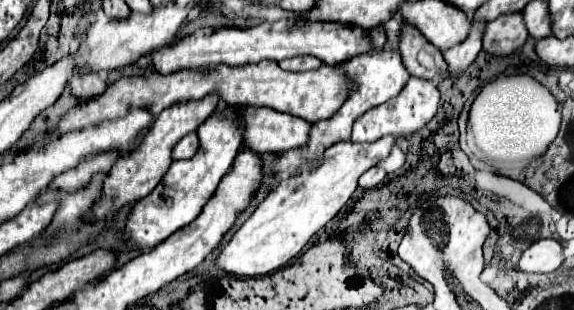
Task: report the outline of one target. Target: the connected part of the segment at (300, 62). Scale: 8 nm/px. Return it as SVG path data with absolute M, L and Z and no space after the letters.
M294 56L288 60L278 62L278 66L282 70L290 70L290 72L304 72L304 70L316 70L322 66L322 62L314 56Z

